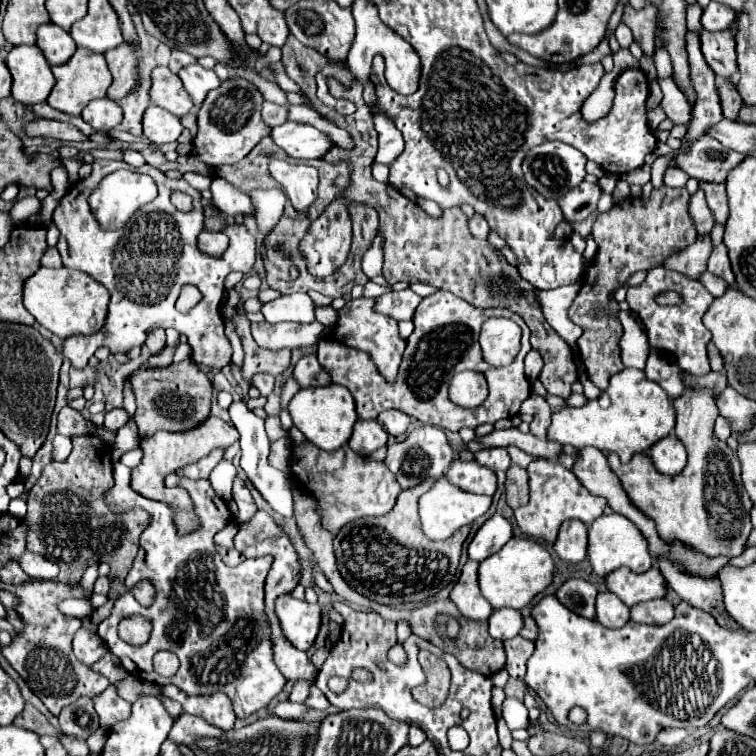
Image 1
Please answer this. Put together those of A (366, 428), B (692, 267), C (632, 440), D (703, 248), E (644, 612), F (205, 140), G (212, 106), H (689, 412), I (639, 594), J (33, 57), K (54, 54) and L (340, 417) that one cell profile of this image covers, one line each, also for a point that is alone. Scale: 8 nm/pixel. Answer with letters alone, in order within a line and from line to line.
A
B D
C
E
F G
H
I
J
K
L

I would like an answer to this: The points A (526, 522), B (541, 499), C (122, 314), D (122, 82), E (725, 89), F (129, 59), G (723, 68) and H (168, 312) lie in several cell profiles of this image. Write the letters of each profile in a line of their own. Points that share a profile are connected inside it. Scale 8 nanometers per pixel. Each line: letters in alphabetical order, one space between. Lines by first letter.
A B
C H
D F
E
G

